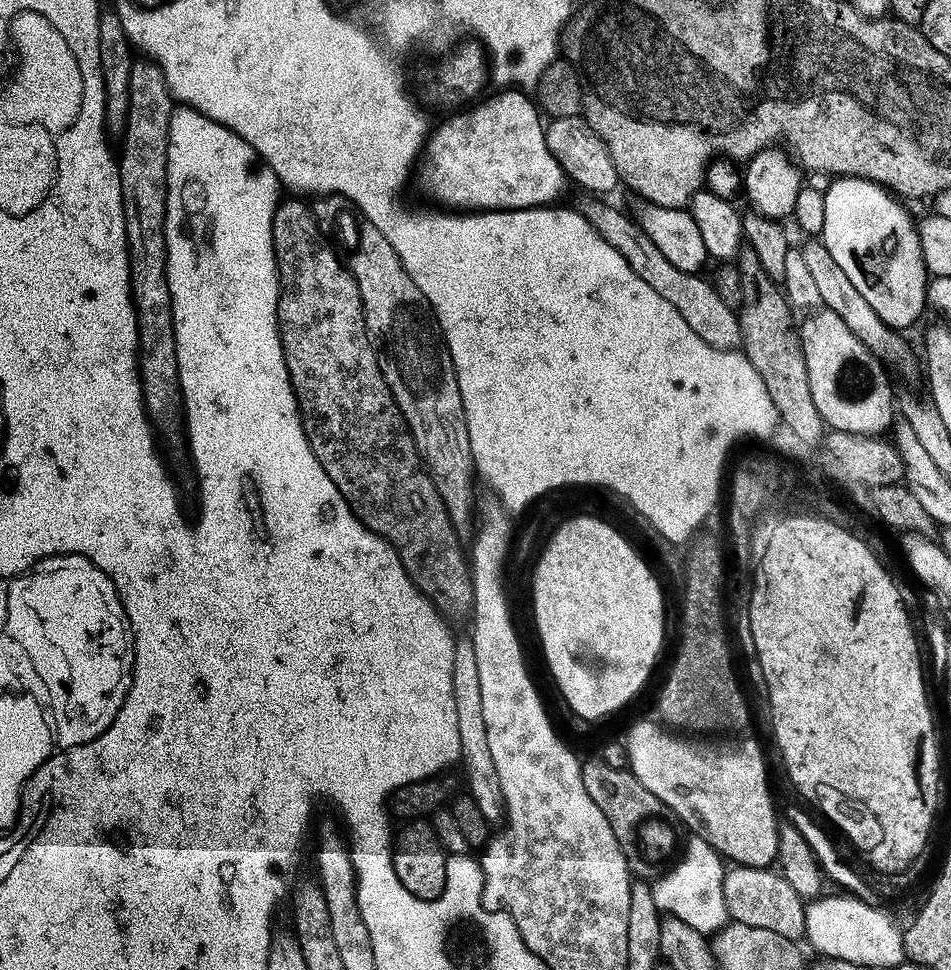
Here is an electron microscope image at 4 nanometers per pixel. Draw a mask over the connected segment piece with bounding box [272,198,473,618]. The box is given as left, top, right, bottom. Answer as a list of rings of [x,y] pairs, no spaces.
[[[300,198],[281,199],[274,210],[272,219],[272,253],[276,255],[276,277],[280,279],[280,297],[278,298],[278,310],[276,311],[276,321],[280,331],[279,346],[284,351],[284,361],[288,377],[292,383],[292,389],[296,395],[296,404],[300,407],[300,425],[304,429],[304,439],[310,446],[313,460],[317,460],[326,470],[330,482],[338,486],[342,498],[352,507],[356,517],[362,524],[374,534],[381,536],[383,540],[395,548],[402,566],[408,572],[408,576],[418,586],[418,590],[432,605],[445,617],[464,616],[467,617],[473,611],[472,607],[472,573],[469,561],[466,559],[466,552],[460,549],[460,540],[456,537],[457,525],[453,524],[448,517],[446,506],[434,486],[434,482],[428,477],[428,472],[424,469],[424,462],[420,458],[420,451],[416,449],[416,443],[412,437],[412,431],[408,428],[408,423],[404,420],[404,415],[400,412],[400,407],[394,402],[390,390],[380,373],[378,358],[374,346],[368,337],[366,322],[364,321],[364,311],[362,310],[362,298],[358,290],[358,282],[348,271],[343,259],[338,255],[335,247],[322,235],[320,228],[316,225],[316,219],[311,207]]]

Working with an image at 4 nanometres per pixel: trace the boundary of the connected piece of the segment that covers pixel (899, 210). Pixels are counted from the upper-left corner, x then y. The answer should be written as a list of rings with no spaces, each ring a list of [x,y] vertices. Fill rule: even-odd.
[[[857,176],[836,178],[824,192],[826,202],[826,222],[822,233],[822,242],[826,250],[830,250],[830,258],[842,266],[842,274],[854,282],[854,290],[870,302],[874,314],[882,318],[888,327],[897,330],[905,330],[926,309],[926,297],[930,277],[928,269],[924,266],[922,258],[922,246],[916,233],[914,220],[908,217],[908,212],[903,208],[901,201],[893,193],[880,184],[869,180],[860,180]]]

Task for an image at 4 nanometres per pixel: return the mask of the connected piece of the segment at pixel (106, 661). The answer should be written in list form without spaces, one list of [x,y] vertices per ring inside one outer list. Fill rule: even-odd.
[[[65,554],[46,556],[36,561],[29,571],[11,577],[7,586],[8,636],[17,649],[30,658],[46,686],[55,743],[67,750],[98,738],[112,725],[128,697],[132,668],[136,664],[136,638],[132,634],[132,623],[128,620],[120,595],[116,593],[114,582],[86,557]]]

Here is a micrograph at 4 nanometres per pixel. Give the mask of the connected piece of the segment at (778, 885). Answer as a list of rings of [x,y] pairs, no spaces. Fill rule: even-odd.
[[[744,865],[729,867],[723,876],[723,898],[729,919],[737,924],[772,930],[774,934],[795,941],[805,935],[805,903],[790,882],[786,882],[784,876],[775,869]]]

